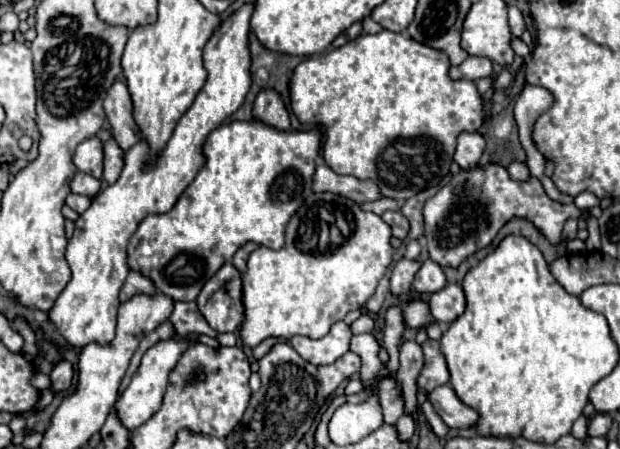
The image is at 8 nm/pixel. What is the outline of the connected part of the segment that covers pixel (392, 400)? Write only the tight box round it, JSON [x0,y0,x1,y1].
[378,377,404,423]

